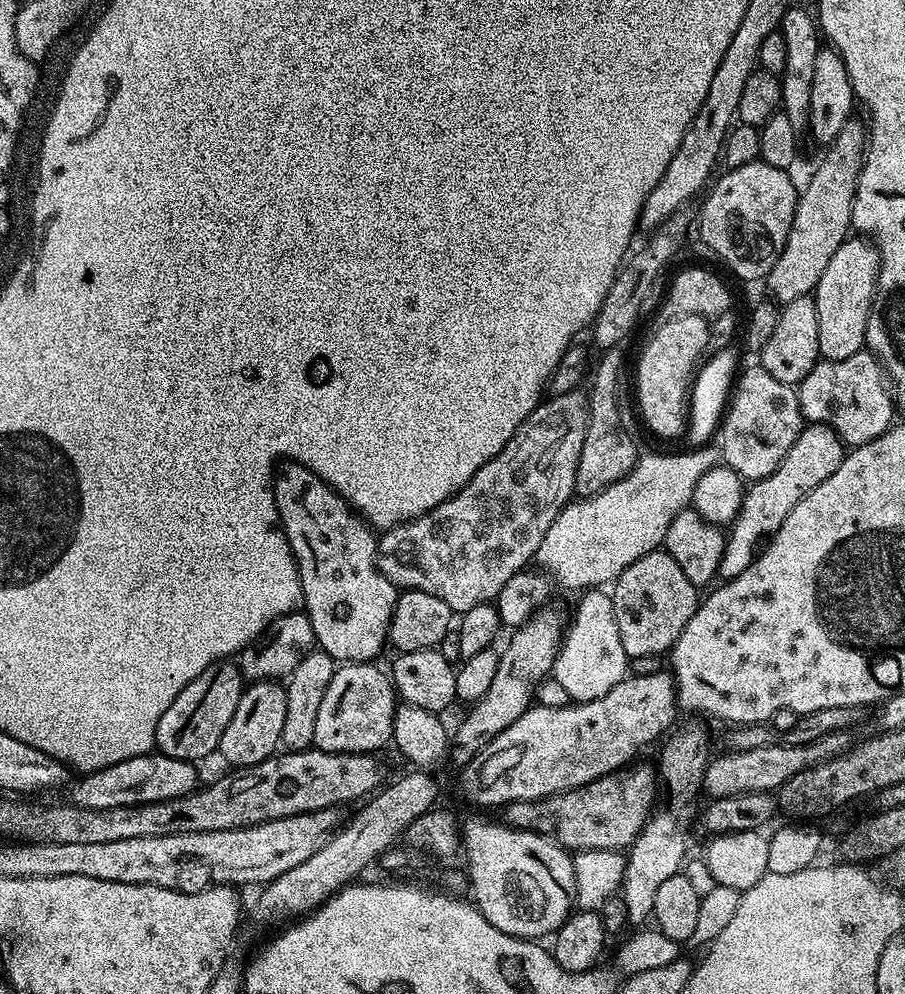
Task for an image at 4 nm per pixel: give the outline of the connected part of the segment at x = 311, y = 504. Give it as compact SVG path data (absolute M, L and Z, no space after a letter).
M284 462L275 469L272 481L274 502L278 506L280 524L288 539L296 569L300 572L300 594L303 611L310 618L319 651L330 654L337 662L367 664L389 643L388 624L396 605L398 589L376 566L377 533L371 524L342 499L330 485L325 484L314 470L295 462Z

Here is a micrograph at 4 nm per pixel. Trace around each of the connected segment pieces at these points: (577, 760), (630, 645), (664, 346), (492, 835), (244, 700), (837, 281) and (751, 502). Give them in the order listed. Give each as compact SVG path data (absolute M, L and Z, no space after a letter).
M668 670L644 672L641 676L629 675L604 697L595 698L594 701L569 702L565 708L541 704L529 706L517 720L510 722L506 730L502 730L502 734L484 745L478 759L469 760L459 769L460 788L470 803L497 809L514 800L542 800L568 792L571 788L581 788L583 784L619 773L625 766L631 765L635 761L632 759L647 744L654 743L656 739L659 741L677 723L676 712L676 682Z
M657 550L630 562L611 585L615 621L618 622L622 647L633 661L667 653L684 633L686 622L696 613L698 589L682 574L670 554Z
M686 314L673 316L663 321L660 329L649 338L640 352L640 361L636 364L636 396L640 399L640 412L644 415L644 424L656 436L681 436L686 432L686 421L689 419L689 395L698 365L708 347L709 321L703 316Z
M470 817L461 825L473 903L495 929L523 940L553 935L575 905L573 855L545 833Z
M257 680L245 687L238 698L238 710L234 710L234 718L230 718L230 726L226 726L220 739L218 752L224 755L226 763L232 764L228 766L236 770L249 768L277 755L282 744L282 726L286 723L287 693L287 687L275 680Z
M849 238L834 250L834 258L822 270L822 278L818 282L814 299L818 306L818 346L820 355L826 360L850 358L850 354L861 351L865 347L868 315L872 312L872 298L876 295L876 275L880 272L880 254L876 245L864 238Z
M808 424L804 427L794 446L790 446L786 458L782 458L778 470L764 480L751 481L745 487L741 508L726 532L720 576L724 580L732 580L742 574L742 570L746 570L746 566L750 566L757 555L761 541L778 531L782 522L786 522L786 514L790 514L790 510L794 510L794 506L798 506L798 502L802 502L802 498L806 498L814 486L826 482L826 478L830 478L830 474L842 466L845 455L846 445L832 428L825 424Z

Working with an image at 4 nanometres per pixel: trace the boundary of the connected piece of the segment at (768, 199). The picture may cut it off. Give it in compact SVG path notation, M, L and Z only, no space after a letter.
M761 159L755 160L753 164L727 169L723 174L725 176L720 181L717 179L703 197L705 200L700 208L699 239L704 240L714 250L717 261L724 263L738 279L763 281L774 262L778 262L782 246L786 246L790 222L794 222L798 184L788 177L789 173L785 169L770 166Z

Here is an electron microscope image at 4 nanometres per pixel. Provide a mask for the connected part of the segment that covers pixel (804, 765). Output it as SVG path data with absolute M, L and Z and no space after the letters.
M842 731L809 744L785 744L783 742L768 744L768 742L762 742L756 748L728 750L725 756L720 756L717 760L716 757L709 759L708 769L704 772L703 791L705 793L708 791L709 797L712 798L737 796L747 792L775 793L794 775L843 753L850 744L848 735L847 731Z

